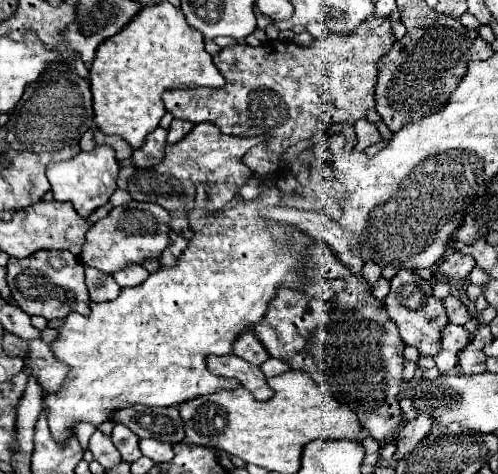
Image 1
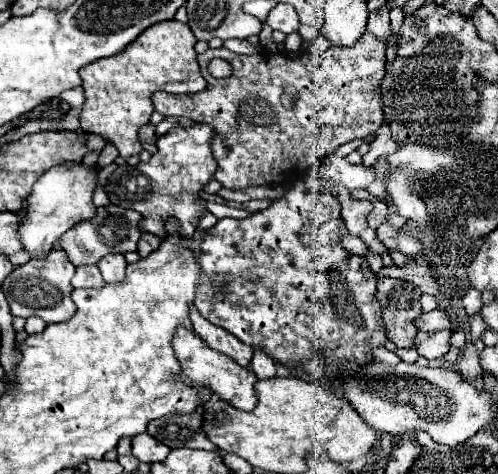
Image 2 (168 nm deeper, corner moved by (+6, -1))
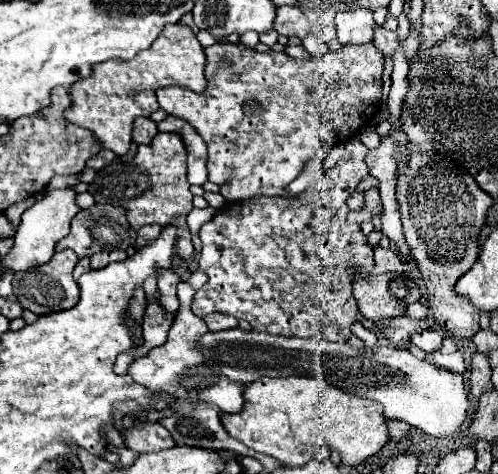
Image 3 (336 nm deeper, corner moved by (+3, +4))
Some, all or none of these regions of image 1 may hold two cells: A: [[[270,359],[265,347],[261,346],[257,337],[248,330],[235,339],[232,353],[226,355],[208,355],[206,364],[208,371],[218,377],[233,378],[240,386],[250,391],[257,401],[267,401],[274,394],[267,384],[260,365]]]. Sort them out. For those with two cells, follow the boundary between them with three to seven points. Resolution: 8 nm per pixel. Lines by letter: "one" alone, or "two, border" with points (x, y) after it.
A: two, border (232, 352), (246, 360), (259, 367)

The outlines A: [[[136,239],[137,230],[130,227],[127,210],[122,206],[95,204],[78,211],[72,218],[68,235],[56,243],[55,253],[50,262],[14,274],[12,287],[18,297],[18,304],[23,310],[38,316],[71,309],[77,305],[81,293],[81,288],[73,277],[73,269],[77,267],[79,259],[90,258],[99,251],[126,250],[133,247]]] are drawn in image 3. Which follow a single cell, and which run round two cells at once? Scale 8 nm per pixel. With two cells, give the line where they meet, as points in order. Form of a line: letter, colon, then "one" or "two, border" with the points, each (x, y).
A: two, border (55, 252), (69, 248), (79, 258)

